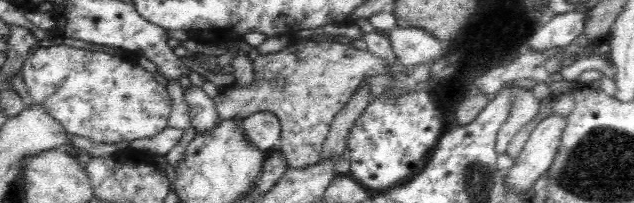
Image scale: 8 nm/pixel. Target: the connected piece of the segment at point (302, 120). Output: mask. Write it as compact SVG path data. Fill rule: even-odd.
M301 41L301 43L307 43L306 49L298 49L298 45L290 45L286 47L284 51L279 53L272 53L272 55L258 56L253 60L253 69L254 69L254 85L248 87L248 89L243 89L242 87L229 86L220 90L219 94L213 99L215 103L215 108L219 113L219 117L222 119L242 119L250 117L253 113L258 112L270 112L274 114L278 120L280 120L281 127L281 139L276 149L283 154L283 157L286 160L286 164L294 169L301 169L306 165L314 165L318 163L318 160L321 159L323 144L325 143L326 133L329 132L330 123L334 119L334 116L350 101L350 98L353 96L354 90L358 84L367 78L375 77L378 75L385 75L390 73L390 65L387 65L383 59L376 57L376 55L369 53L368 51L359 51L354 46L343 45L342 43L332 42L332 41L320 41L310 42L310 41Z

